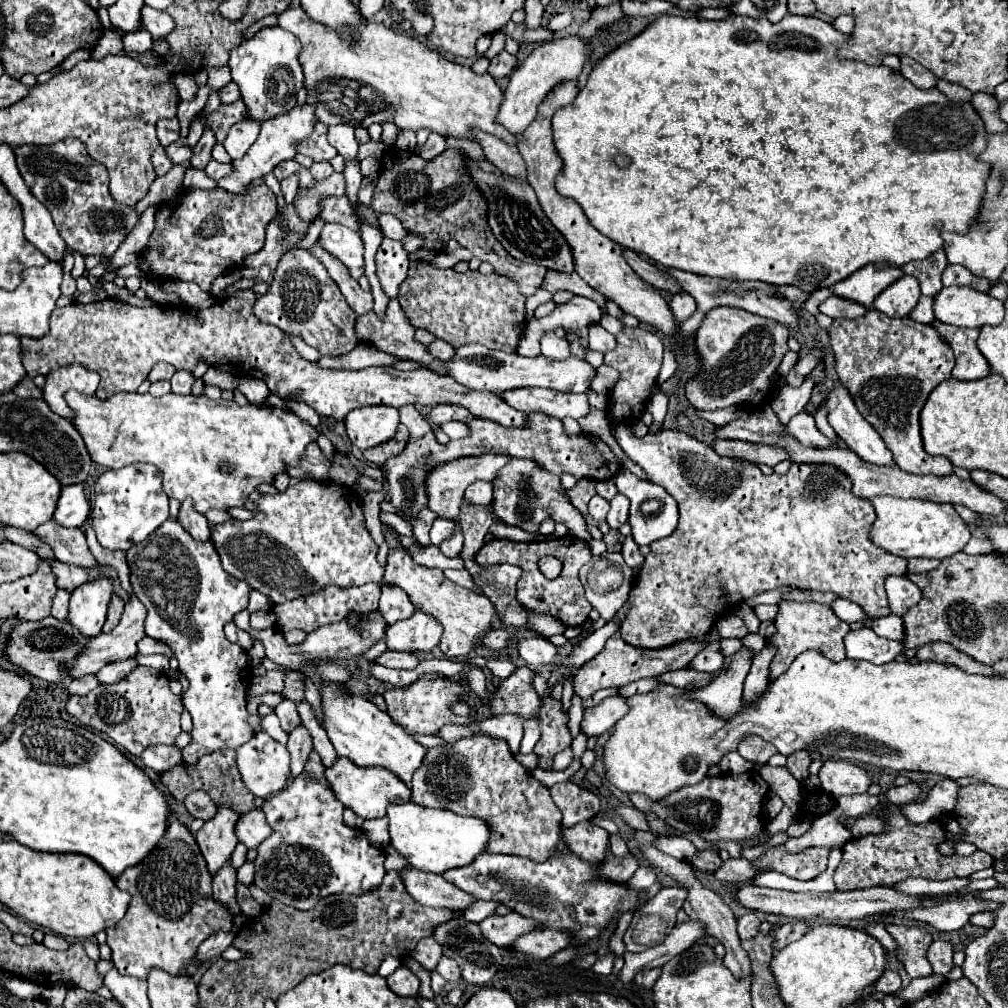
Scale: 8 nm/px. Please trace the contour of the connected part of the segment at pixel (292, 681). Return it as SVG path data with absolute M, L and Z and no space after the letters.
M288 671L288 679L286 679L286 687L282 689L282 695L292 701L302 701L304 691L306 691L304 677L306 675L302 671Z

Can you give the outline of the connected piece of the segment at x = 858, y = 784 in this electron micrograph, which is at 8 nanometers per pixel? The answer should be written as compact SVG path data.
M836 759L826 761L818 777L822 781L822 789L830 793L834 799L842 795L866 793L866 789L872 783L870 775L862 767L848 761L836 761Z

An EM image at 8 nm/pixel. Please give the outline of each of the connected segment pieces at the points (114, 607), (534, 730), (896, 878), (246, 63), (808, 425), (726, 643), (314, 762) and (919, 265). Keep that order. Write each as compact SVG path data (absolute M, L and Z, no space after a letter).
M114 595L110 601L110 607L108 607L108 619L102 629L104 633L110 633L114 629L114 625L118 625L118 621L122 619L122 609L124 609L124 601L118 595Z
M526 721L524 723L524 737L522 737L522 745L520 745L520 753L532 753L536 741L540 737L540 729L534 721Z
M896 805L883 807L880 811L883 816L886 831L878 835L864 835L858 839L848 841L844 849L842 863L834 873L834 883L838 891L852 891L852 889L866 889L866 887L894 887L908 877L924 877L924 879L950 879L950 877L968 877L980 869L992 867L990 853L976 851L970 857L958 855L942 855L938 853L938 845L946 841L946 831L940 821L928 821L922 825L910 823Z
M262 27L252 39L230 51L232 81L238 83L248 115L256 121L266 121L286 113L296 105L296 93L304 83L302 65L298 61L298 37L278 27Z
M802 411L802 413L798 413L788 425L788 433L790 435L794 435L802 445L806 445L806 447L846 447L846 443L840 439L838 443L834 443L834 441L830 441L830 439L826 439L818 429L816 429L816 423L814 423L814 417L810 415L810 413L806 413L806 411Z
M722 639L722 641L720 641L720 653L722 653L724 657L734 655L738 649L742 649L740 639Z
M312 751L314 755L310 755L310 761L306 763L306 775L314 775L316 777L316 781L320 783L320 785L324 785L324 787L328 787L330 789L330 783L326 781L326 775L324 775L324 771L326 771L326 767L324 767L324 763L322 763L322 759L320 759L320 755L316 753L316 751Z
M938 249L938 251L932 253L930 257L926 257L926 259L922 259L922 261L906 263L906 265L902 265L900 269L902 269L906 275L912 275L912 277L918 279L922 295L928 295L928 297L934 299L936 293L942 289L940 275L942 275L942 271L944 271L946 265L948 265L946 255L944 255L942 249Z

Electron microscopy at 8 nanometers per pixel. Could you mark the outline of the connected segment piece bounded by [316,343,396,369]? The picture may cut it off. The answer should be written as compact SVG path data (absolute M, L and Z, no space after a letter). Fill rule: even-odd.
M360 343L350 353L344 353L342 357L320 357L316 365L328 369L364 369L372 365L392 365L394 361L396 357Z

